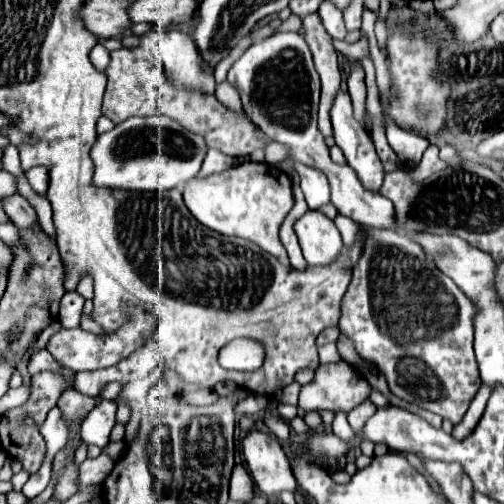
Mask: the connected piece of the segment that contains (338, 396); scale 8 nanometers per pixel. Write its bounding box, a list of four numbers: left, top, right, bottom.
[298,365,368,413]

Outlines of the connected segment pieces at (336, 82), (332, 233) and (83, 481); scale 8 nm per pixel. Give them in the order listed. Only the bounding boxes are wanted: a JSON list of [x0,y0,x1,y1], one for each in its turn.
[[302,13,342,137],[294,209,342,265],[78,453,115,489]]

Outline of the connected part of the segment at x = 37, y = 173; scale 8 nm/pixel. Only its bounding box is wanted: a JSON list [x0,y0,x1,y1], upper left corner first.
[25,166,50,195]

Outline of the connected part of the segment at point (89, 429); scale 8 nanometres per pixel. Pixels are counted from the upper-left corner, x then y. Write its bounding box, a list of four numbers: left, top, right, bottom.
[82,399,116,449]

